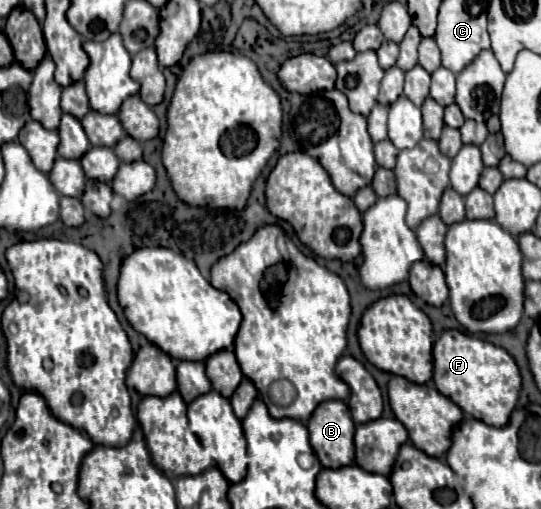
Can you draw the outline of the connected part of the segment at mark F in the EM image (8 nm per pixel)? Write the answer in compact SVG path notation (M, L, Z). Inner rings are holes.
M444 330L434 342L434 386L438 392L454 400L466 416L482 420L490 426L506 426L516 406L522 378L514 358L492 342L472 338L460 330Z

